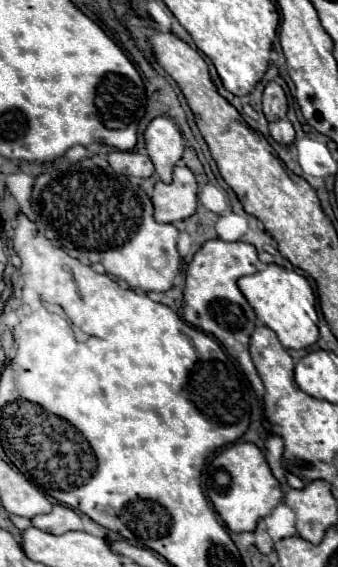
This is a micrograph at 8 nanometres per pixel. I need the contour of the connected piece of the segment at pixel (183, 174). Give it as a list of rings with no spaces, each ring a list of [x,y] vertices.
[[[184,163],[176,165],[174,167],[174,181],[172,183],[164,185],[162,181],[158,181],[154,185],[154,195],[152,195],[154,219],[160,221],[160,223],[174,223],[174,221],[190,217],[196,211],[196,191],[198,191],[198,185],[196,185],[194,173]]]

